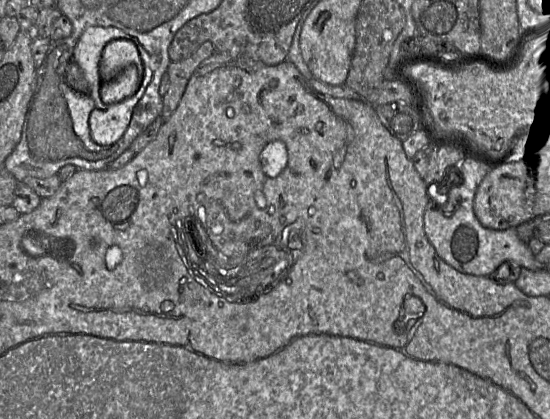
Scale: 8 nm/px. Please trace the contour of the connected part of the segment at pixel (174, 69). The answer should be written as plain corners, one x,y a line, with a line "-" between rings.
206,41
188,58
179,62
170,63
167,69
170,84
163,97
162,117
164,122
167,121
177,109
186,90
188,81
196,68
214,53
216,53
214,45
210,41

